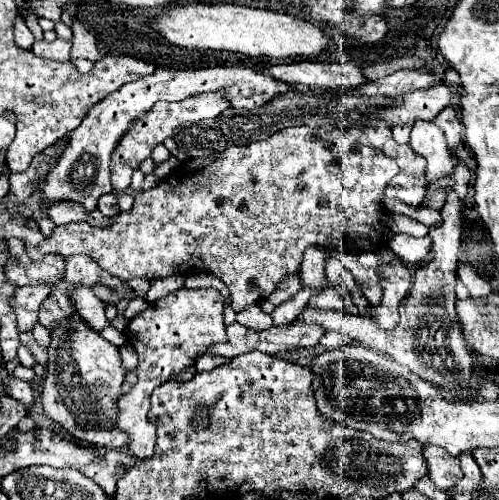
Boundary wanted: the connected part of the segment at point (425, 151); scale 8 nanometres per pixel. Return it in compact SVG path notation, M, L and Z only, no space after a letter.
M417 120L411 130L411 148L427 160L427 180L435 182L453 170L453 160L447 150L443 130L431 120Z

